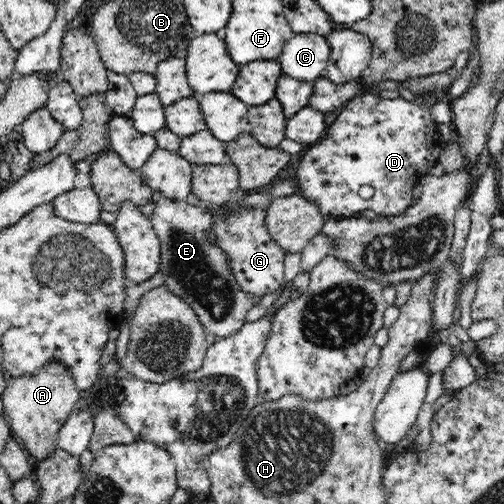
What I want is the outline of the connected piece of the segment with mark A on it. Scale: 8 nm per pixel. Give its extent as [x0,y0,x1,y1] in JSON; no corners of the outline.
[1,362,80,462]

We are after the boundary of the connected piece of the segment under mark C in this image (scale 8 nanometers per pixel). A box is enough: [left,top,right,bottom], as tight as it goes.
[278,32,331,83]

